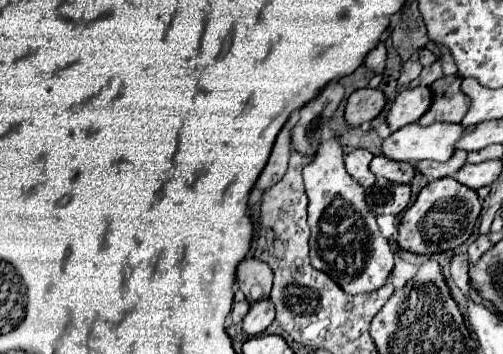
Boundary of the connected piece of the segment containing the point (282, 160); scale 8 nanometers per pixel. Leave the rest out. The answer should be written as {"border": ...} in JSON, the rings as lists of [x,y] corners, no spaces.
{"border":[[[296,113],[290,117],[290,121],[284,125],[284,129],[280,131],[276,143],[274,143],[274,149],[272,149],[272,155],[264,167],[264,171],[260,173],[254,189],[260,189],[260,191],[266,191],[270,187],[274,187],[274,183],[278,183],[284,173],[286,173],[286,167],[288,167],[288,157],[292,153],[292,143],[290,143],[290,131],[292,131],[292,125],[296,123]]]}

